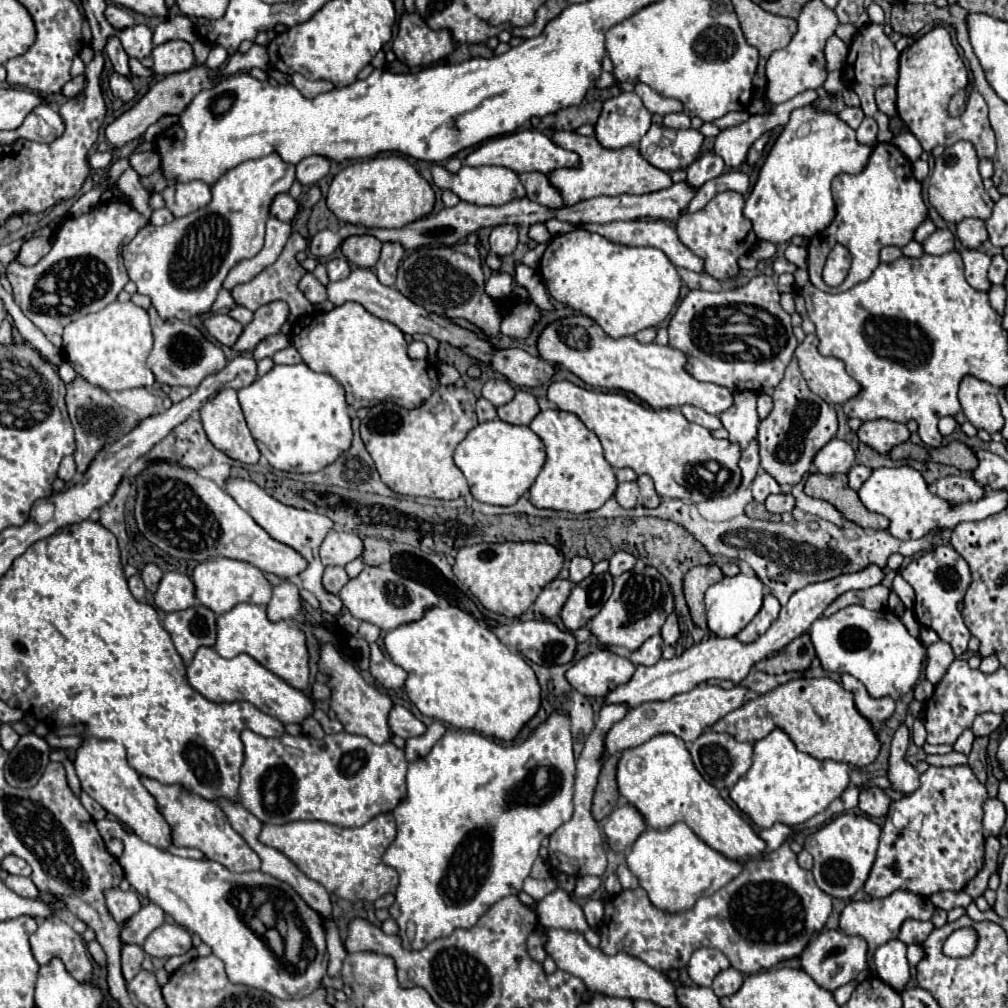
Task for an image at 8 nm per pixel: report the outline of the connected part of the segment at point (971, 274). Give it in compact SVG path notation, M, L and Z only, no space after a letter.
M963 250L961 256L963 256L963 262L965 262L967 282L977 290L989 290L991 282L987 278L987 270L989 270L991 258L981 250Z

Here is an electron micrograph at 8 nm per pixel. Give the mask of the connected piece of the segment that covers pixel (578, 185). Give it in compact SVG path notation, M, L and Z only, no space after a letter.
M555 132L553 142L565 150L573 150L581 156L579 170L555 170L549 182L559 190L565 204L577 204L595 196L619 196L619 194L651 194L673 184L669 172L651 166L637 148L625 146L619 150L603 148L595 136L579 136L575 132Z

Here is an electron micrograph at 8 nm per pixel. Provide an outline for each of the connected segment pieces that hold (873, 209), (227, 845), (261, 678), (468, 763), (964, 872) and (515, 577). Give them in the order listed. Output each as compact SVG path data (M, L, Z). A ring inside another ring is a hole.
M877 144L869 156L865 170L853 176L839 174L833 180L831 190L833 190L837 214L835 220L829 224L829 228L813 236L807 244L809 278L819 290L843 292L853 288L859 282L865 282L873 274L873 270L881 262L879 250L883 246L903 248L905 244L909 244L913 240L915 228L927 218L927 208L921 198L921 184L915 180L911 172L911 162L895 144ZM835 242L843 244L851 252L853 264L845 282L837 288L829 288L821 278L821 270Z
M141 778L143 786L155 796L159 812L165 816L169 826L173 828L173 844L175 846L189 846L199 848L207 860L215 860L223 864L231 872L245 872L245 870L259 870L261 860L259 856L245 844L245 840L231 828L225 812L207 800L201 800L199 796L193 796L177 786L163 786L157 780Z
M199 648L193 662L187 666L187 680L211 702L251 702L261 712L281 720L283 724L301 724L305 718L313 716L313 702L301 690L285 684L285 680L247 654L225 660L213 648Z
M553 712L553 716L549 716L549 720L545 724L541 724L527 740L525 744L499 744L493 738L481 736L477 732L461 732L461 730L447 730L445 736L431 748L431 752L423 758L419 758L417 762L409 764L407 770L407 800L403 800L399 804L399 808L393 810L395 822L397 822L397 838L391 842L391 846L385 850L383 860L385 864L393 866L399 872L399 886L395 892L395 902L389 908L391 918L397 922L399 926L399 938L403 948L407 950L423 950L429 942L449 936L453 930L457 928L473 928L477 924L477 920L501 898L509 896L509 894L519 894L523 880L529 876L531 866L535 862L535 858L539 856L539 846L541 840L551 836L563 822L569 822L573 816L573 774L575 774L575 758L573 758L573 750L571 750L571 732L569 732L569 718L561 712ZM549 760L551 768L541 768L541 762ZM407 920L413 920L417 930L415 930L415 938L413 942L407 942L405 936L405 926Z
M929 766L929 770L921 774L921 788L899 802L893 802L893 810L921 812L921 828L899 830L893 826L891 816L887 816L887 822L881 830L877 858L863 890L871 898L885 898L895 890L909 890L919 896L931 896L945 890L963 890L965 884L983 868L985 838L981 828L981 808L987 798L987 788L975 778L969 766Z
M501 542L473 544L457 552L453 574L471 590L471 594L491 612L515 618L521 616L539 596L539 592L557 578L563 566L559 548L547 542Z

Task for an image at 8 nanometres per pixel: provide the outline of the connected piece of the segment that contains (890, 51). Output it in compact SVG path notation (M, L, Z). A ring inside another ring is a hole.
M867 24L863 26L851 46L849 46L849 58L851 58L851 90L861 98L861 110L865 112L867 118L873 118L879 124L879 142L891 142L893 134L889 130L889 116L887 114L879 114L879 108L875 104L875 88L885 86L885 84L895 84L897 82L897 58L899 54L893 48L895 44L889 40L889 36L883 32L883 24ZM873 46L881 46L879 48L879 58L873 54Z

